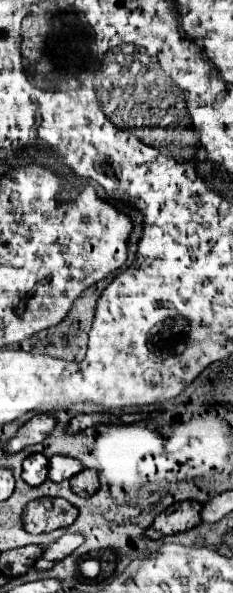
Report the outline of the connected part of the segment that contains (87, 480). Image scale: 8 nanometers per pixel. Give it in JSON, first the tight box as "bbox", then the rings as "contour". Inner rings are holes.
{"bbox":[70,469,100,497],"contour":[[[82,469],[78,475],[74,475],[70,479],[70,487],[80,497],[88,497],[88,495],[96,493],[98,487],[100,487],[100,483],[98,483],[98,471],[96,469]]]}

